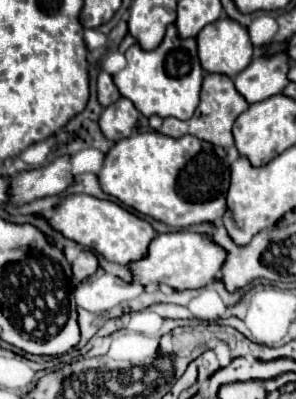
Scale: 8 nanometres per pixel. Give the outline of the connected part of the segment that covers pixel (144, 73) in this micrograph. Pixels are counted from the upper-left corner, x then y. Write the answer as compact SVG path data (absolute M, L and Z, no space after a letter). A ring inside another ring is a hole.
M175 24L167 28L163 42L155 50L143 50L137 42L125 52L127 68L113 76L121 96L129 98L135 108L145 116L173 116L179 120L189 120L197 108L199 92L203 84L205 70L201 68L197 56L195 38L181 38Z

